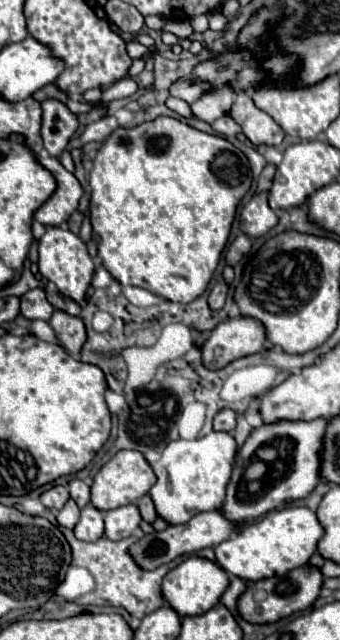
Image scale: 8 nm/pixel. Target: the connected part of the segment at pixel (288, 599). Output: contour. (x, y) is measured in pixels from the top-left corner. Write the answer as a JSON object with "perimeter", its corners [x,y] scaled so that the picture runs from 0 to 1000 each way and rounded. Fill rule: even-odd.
{"perimeter":[[[921,883],[874,886],[832,902],[797,902],[797,905],[768,905],[756,911],[732,911],[726,923],[703,936],[703,958],[715,967],[738,967],[738,973],[803,973],[826,964],[915,948],[944,923],[944,914],[950,914],[944,889]]]}

